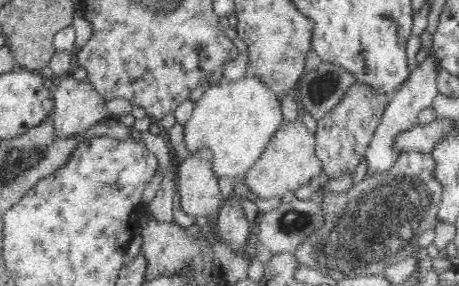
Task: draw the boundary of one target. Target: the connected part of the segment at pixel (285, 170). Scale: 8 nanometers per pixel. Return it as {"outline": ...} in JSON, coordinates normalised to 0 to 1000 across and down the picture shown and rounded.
{"outline":[[[654,416],[636,430],[617,427],[590,479],[569,549],[532,612],[534,647],[569,696],[599,685],[625,692],[636,682],[645,661],[673,640],[678,622],[708,605],[708,577],[695,556],[688,497],[688,465],[664,444]]]}

